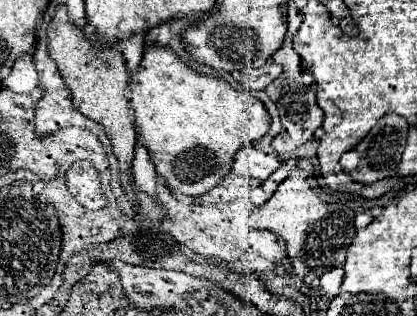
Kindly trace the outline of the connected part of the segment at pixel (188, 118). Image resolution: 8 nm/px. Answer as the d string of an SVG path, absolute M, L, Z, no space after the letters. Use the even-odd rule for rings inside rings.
M145 46L129 88L141 144L149 150L167 188L187 196L201 196L217 186L231 172L237 150L269 130L271 120L259 98L231 88L219 76L195 72L169 46Z

